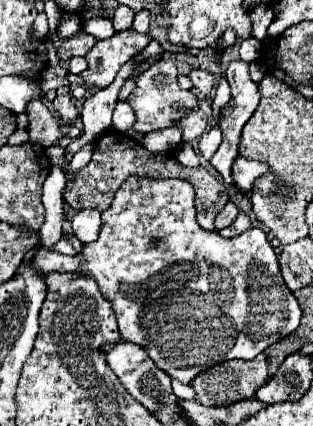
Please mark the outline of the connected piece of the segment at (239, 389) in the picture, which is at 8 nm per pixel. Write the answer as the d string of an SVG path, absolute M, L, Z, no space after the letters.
M261 353L251 361L223 361L219 365L213 365L195 377L191 381L191 387L195 389L197 403L215 407L215 405L231 405L235 401L251 399L265 381L267 381L267 357L265 353Z

